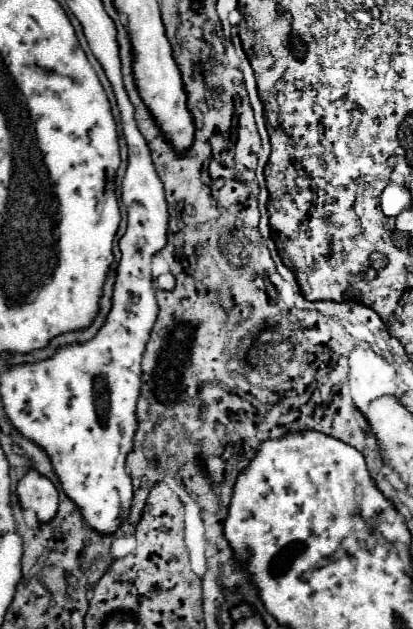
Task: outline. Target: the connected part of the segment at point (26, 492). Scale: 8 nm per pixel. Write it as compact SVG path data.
M29 469L21 477L17 485L17 495L23 509L33 509L39 521L51 521L57 513L57 489L35 469Z

